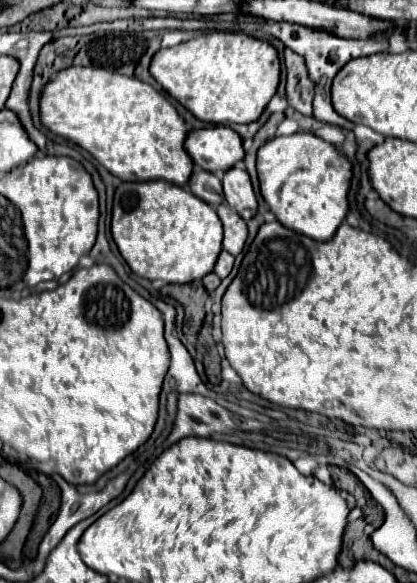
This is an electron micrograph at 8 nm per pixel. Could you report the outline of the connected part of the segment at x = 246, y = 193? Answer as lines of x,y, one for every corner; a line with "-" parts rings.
232,168
224,174
224,196
230,208
234,208
244,220
254,218
258,212
258,200
250,182
250,176
242,168

